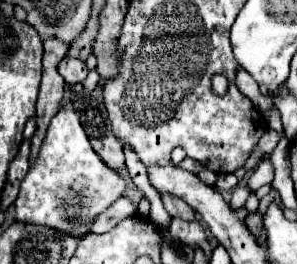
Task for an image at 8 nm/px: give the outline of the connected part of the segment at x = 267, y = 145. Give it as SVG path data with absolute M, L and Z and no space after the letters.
M267 129L267 131L263 133L263 137L259 139L259 143L255 145L255 149L259 149L259 151L263 153L263 157L267 157L267 155L275 149L277 141L279 141L279 135L277 135L273 129Z

